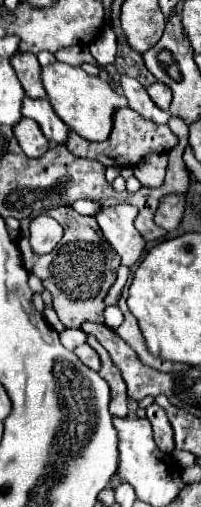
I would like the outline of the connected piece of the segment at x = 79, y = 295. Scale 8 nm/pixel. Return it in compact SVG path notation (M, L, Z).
M54 207L46 211L64 225L64 237L54 247L52 253L34 255L22 253L24 267L42 279L42 285L52 293L52 307L58 313L58 319L64 327L80 327L84 321L104 323L104 297L116 281L116 271L120 267L118 253L104 239L94 217L76 213L72 207Z

